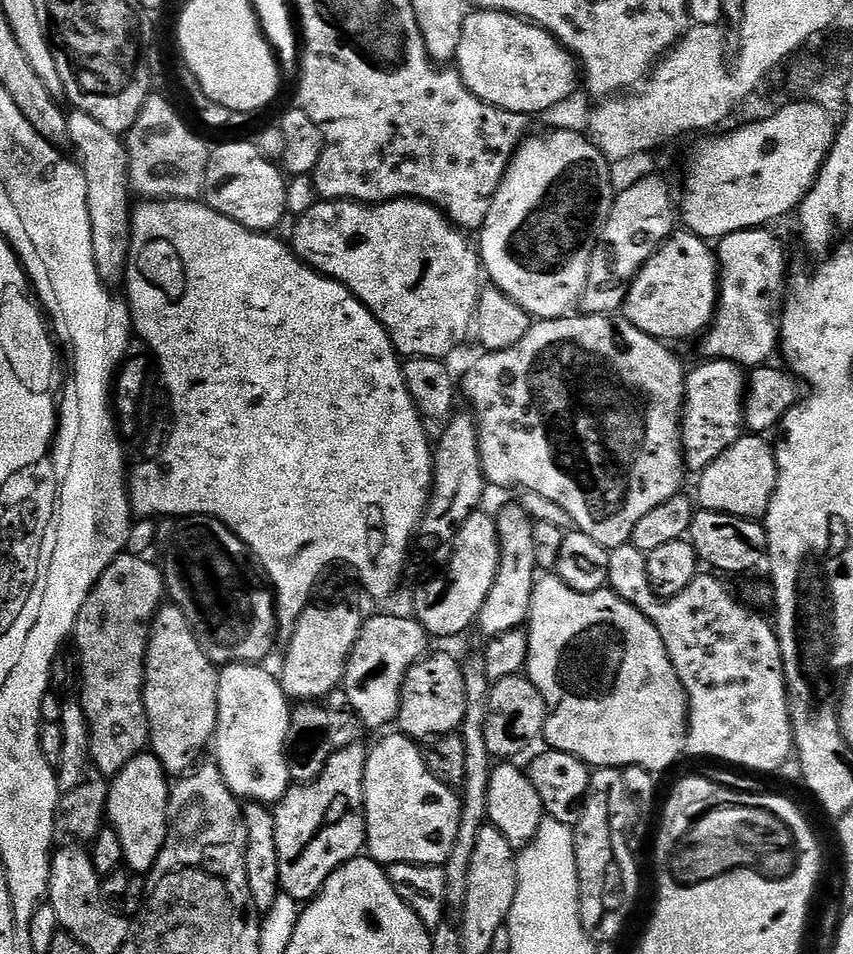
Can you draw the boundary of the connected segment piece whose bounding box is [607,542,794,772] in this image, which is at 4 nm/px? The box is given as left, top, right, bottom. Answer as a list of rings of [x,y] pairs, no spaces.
[[[629,542],[611,549],[608,557],[610,558],[610,570],[608,571],[607,587],[611,591],[616,592],[618,598],[630,602],[630,606],[634,606],[639,612],[646,614],[646,618],[650,618],[650,622],[656,627],[658,634],[662,634],[662,642],[666,642],[666,654],[670,654],[670,662],[674,662],[674,670],[682,682],[684,692],[688,695],[687,755],[709,756],[712,760],[725,760],[728,764],[741,764],[742,767],[753,768],[756,772],[776,772],[787,760],[791,761],[794,756],[794,745],[792,742],[792,723],[788,713],[788,687],[784,677],[782,650],[776,637],[773,621],[769,617],[767,620],[766,617],[759,616],[754,609],[747,608],[742,601],[736,600],[735,594],[720,581],[723,579],[719,575],[708,574],[712,576],[704,576],[705,574],[698,574],[694,578],[694,582],[690,582],[690,586],[686,586],[686,590],[682,590],[682,594],[665,598],[658,596],[650,586],[648,571],[646,570],[645,553],[639,552],[633,544]]]

